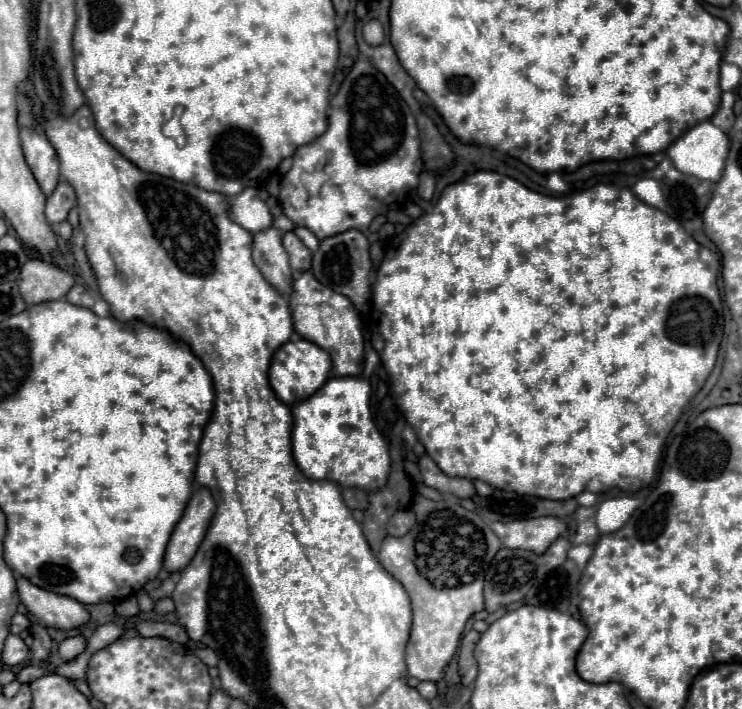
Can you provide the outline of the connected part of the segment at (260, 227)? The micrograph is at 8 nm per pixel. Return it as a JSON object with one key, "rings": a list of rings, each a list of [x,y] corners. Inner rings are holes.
{"rings":[[[248,187],[230,201],[230,219],[252,233],[258,233],[272,227],[274,217],[268,205],[258,197],[258,191]]]}

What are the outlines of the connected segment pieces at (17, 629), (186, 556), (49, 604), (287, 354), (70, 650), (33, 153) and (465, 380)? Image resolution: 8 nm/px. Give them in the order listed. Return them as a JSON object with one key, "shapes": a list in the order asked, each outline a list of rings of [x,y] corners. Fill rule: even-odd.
{"shapes":[[[[16,613],[14,617],[12,617],[12,625],[10,625],[10,633],[14,633],[14,635],[20,635],[26,627],[28,627],[28,623],[30,623],[30,619],[26,617],[26,615],[22,615],[22,613]]],[[[198,487],[170,537],[164,555],[164,571],[182,571],[190,563],[212,521],[212,511],[216,511],[216,503],[212,503],[210,491]]],[[[24,577],[16,579],[18,595],[28,613],[32,613],[42,625],[54,629],[74,629],[90,619],[82,603],[72,597],[56,595],[52,591],[40,589]]],[[[300,339],[300,341],[288,341],[276,349],[276,353],[272,355],[268,377],[270,377],[270,385],[274,393],[284,403],[294,405],[306,399],[308,395],[312,395],[314,391],[318,391],[326,383],[330,369],[332,369],[332,361],[328,351],[324,351],[322,347],[316,347],[312,341]]],[[[76,635],[76,637],[68,637],[60,643],[58,647],[58,655],[62,657],[62,661],[72,661],[76,659],[82,651],[86,649],[86,639],[82,635]]],[[[20,127],[20,143],[28,167],[32,169],[42,193],[48,197],[58,185],[58,157],[50,141],[32,127]]],[[[478,171],[474,175],[468,175],[466,179],[462,179],[460,183],[448,185],[434,211],[428,215],[418,217],[412,225],[408,225],[404,231],[396,234],[392,238],[394,247],[388,248],[386,257],[376,273],[376,281],[372,289],[373,311],[370,325],[371,345],[382,355],[384,367],[390,373],[390,381],[392,381],[392,391],[396,397],[396,405],[404,411],[408,423],[414,427],[420,443],[426,447],[426,453],[436,461],[436,465],[452,477],[466,477],[466,479],[482,479],[484,483],[490,483],[492,487],[504,489],[504,491],[514,491],[518,495],[536,495],[542,499],[570,499],[576,497],[582,491],[594,491],[594,493],[604,493],[610,487],[618,487],[622,491],[638,491],[646,485],[650,485],[657,471],[662,457],[664,441],[668,437],[668,433],[672,431],[672,427],[678,421],[678,413],[682,413],[682,409],[690,403],[690,399],[694,397],[694,393],[698,393],[704,385],[704,381],[708,379],[710,371],[714,369],[716,363],[716,355],[718,355],[718,347],[722,341],[722,325],[724,325],[724,317],[722,317],[722,301],[720,301],[720,291],[718,291],[718,271],[720,271],[720,259],[714,251],[698,245],[680,223],[676,223],[676,219],[672,219],[670,215],[662,213],[656,207],[646,205],[644,201],[640,201],[628,187],[614,187],[614,185],[596,185],[592,189],[580,191],[580,193],[572,193],[572,195],[560,195],[560,197],[550,197],[550,195],[542,195],[536,191],[526,189],[524,185],[520,185],[518,181],[500,175],[496,171]]]]}

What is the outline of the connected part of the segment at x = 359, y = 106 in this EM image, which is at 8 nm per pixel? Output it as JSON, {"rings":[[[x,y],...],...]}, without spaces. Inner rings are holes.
{"rings":[[[360,59],[352,67],[340,91],[330,99],[328,131],[320,135],[320,139],[314,139],[312,143],[298,147],[292,159],[294,159],[292,169],[280,181],[278,199],[282,205],[282,213],[298,227],[310,229],[318,239],[326,239],[328,235],[338,235],[340,231],[348,229],[366,231],[372,219],[378,215],[378,211],[392,205],[396,195],[410,193],[416,189],[418,177],[422,173],[420,137],[416,119],[410,113],[408,105],[398,95],[398,91],[366,59]]]}

